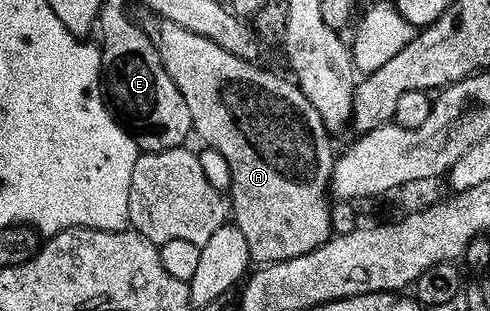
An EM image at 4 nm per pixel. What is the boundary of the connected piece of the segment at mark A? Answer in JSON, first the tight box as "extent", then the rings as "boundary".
{"extent":[145,17,337,265],"boundary":[[[155,17],[148,18],[148,20],[148,23],[145,23],[148,32],[155,33],[159,27],[159,35],[154,36],[155,45],[159,48],[159,56],[169,73],[169,77],[173,77],[177,89],[181,89],[181,97],[185,97],[185,105],[189,105],[189,113],[193,113],[194,134],[200,135],[207,142],[206,146],[210,150],[221,153],[221,157],[225,157],[225,161],[229,161],[229,169],[233,169],[229,207],[233,212],[234,226],[239,227],[241,233],[245,233],[245,241],[249,241],[249,253],[252,260],[259,265],[284,263],[285,261],[293,261],[297,257],[305,257],[325,246],[333,238],[331,229],[331,210],[333,207],[330,202],[327,204],[327,199],[329,200],[331,178],[335,172],[337,151],[331,148],[333,135],[321,121],[321,113],[317,113],[317,109],[313,109],[313,105],[307,100],[305,93],[290,78],[287,78],[288,80],[282,79],[281,76],[274,75],[271,71],[262,71],[261,68],[255,67],[259,65],[254,62],[241,57],[233,57],[233,53],[221,49],[221,45],[213,45],[213,41],[209,41],[205,37],[197,37],[197,33],[189,33],[189,29],[181,29],[172,23],[160,22]]]}

